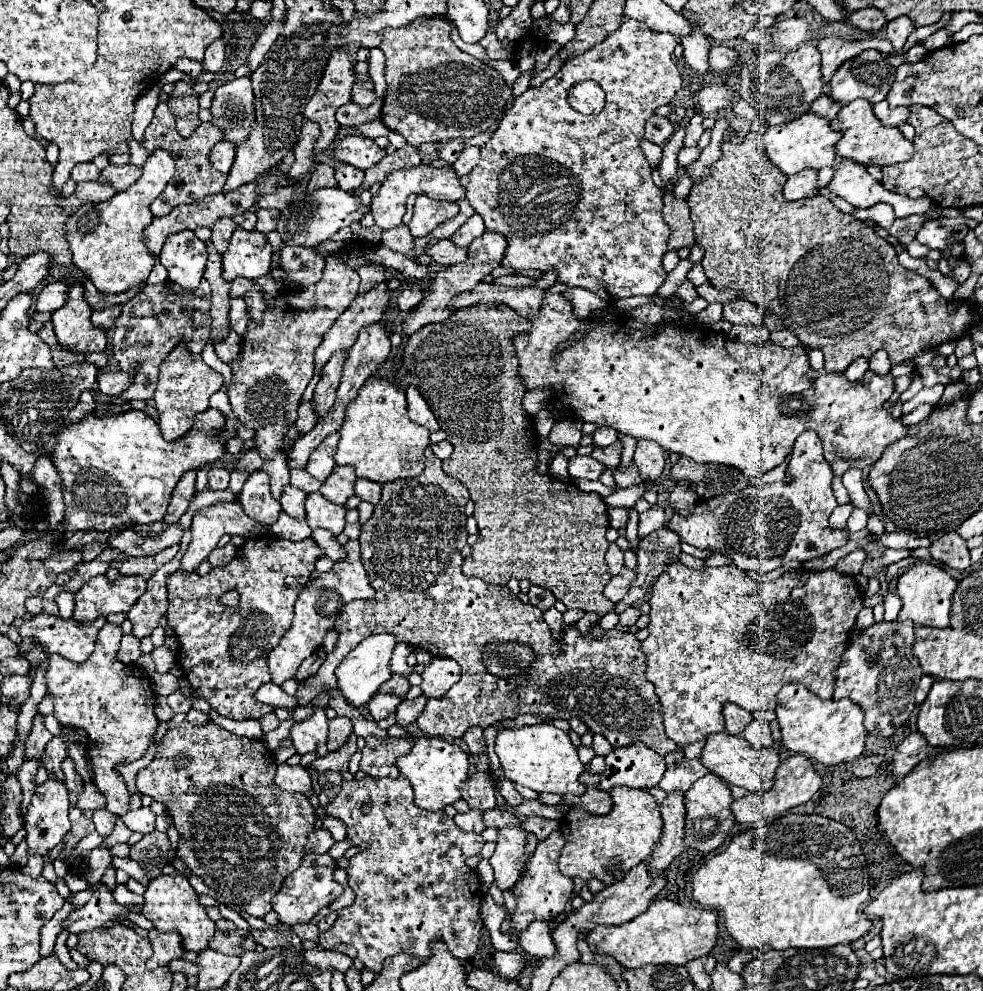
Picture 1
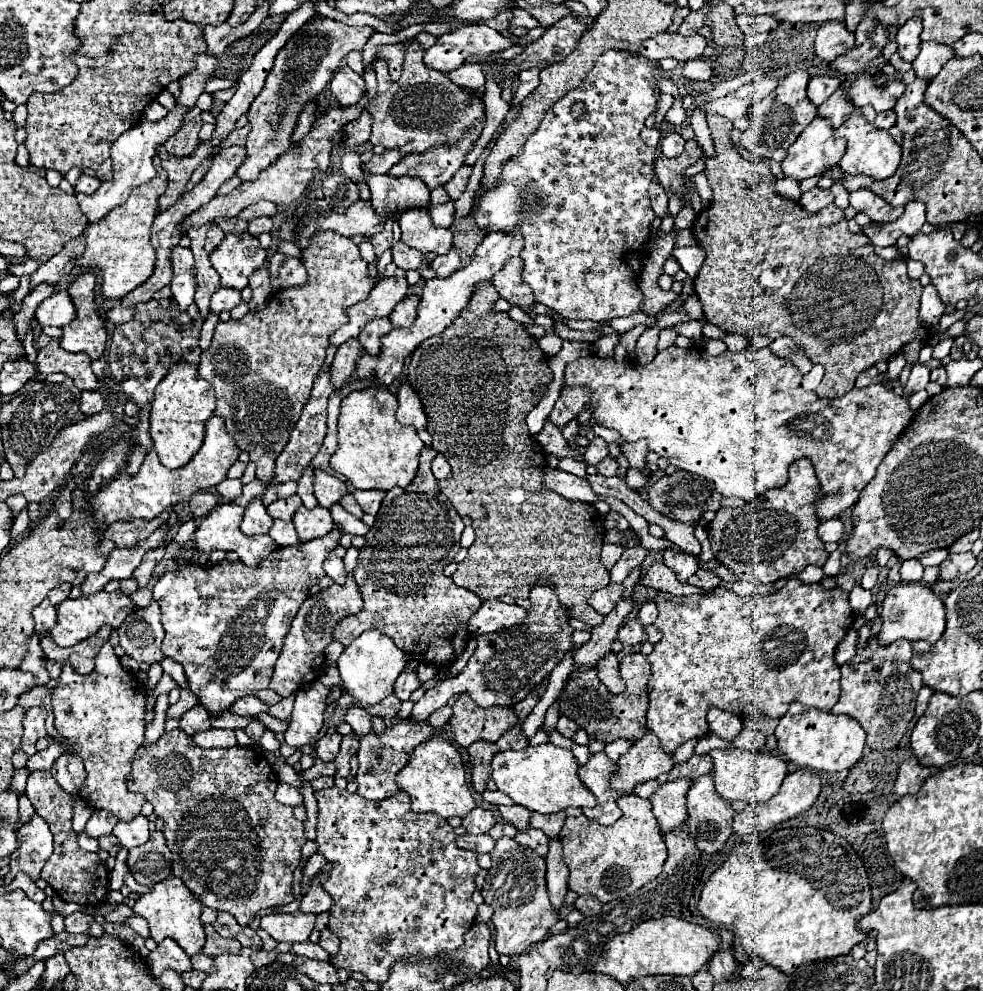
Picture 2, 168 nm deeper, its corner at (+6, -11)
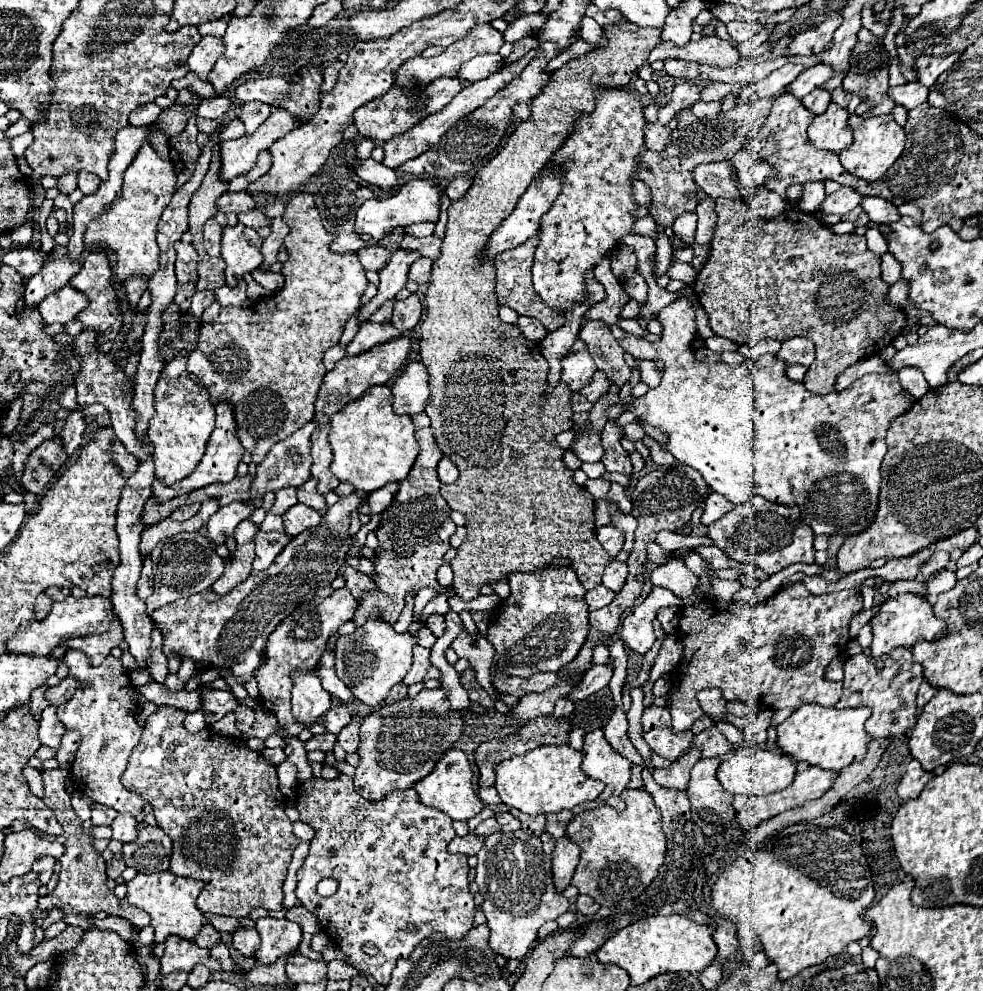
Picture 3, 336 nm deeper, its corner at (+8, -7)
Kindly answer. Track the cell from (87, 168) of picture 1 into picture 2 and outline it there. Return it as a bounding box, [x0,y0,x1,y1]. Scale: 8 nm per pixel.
[77,174,99,194]

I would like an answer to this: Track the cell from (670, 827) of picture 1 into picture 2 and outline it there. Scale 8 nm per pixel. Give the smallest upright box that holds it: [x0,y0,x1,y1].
[649,778,691,832]

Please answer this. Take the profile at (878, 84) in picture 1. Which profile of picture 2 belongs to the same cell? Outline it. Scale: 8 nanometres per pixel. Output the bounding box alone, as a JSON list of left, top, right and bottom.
[847,72,905,112]

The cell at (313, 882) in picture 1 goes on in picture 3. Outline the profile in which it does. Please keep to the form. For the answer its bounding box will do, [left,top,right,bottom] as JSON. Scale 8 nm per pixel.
[257,918,301,964]

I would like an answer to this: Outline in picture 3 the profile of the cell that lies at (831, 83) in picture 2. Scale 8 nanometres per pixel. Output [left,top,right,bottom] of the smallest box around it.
[803,88,831,114]

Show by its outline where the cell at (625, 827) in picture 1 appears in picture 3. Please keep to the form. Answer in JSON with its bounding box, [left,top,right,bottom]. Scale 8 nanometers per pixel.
[567,788,665,908]

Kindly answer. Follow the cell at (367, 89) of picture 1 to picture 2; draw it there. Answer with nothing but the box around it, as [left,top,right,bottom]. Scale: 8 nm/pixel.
[329,66,365,106]

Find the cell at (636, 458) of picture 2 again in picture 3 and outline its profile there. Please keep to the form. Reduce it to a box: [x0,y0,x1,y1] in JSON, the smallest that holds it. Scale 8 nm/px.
[625,422,645,442]

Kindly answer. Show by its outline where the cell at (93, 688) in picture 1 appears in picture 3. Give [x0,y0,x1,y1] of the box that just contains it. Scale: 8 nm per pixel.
[57,650,145,814]

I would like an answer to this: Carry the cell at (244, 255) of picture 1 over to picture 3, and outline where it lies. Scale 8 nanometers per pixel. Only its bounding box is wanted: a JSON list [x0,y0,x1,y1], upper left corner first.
[221,224,263,286]

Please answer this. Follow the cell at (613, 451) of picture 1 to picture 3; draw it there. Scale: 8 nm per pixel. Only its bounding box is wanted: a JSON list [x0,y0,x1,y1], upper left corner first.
[603,422,631,474]

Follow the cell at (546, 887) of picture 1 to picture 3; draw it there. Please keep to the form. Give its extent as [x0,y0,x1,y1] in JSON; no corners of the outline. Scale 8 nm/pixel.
[553,836,579,892]

